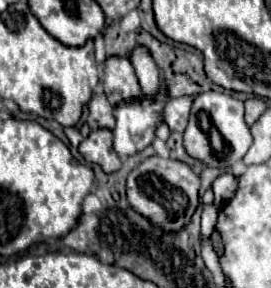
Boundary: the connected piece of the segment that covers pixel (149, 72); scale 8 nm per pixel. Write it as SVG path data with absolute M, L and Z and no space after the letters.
M137 47L131 53L131 63L135 67L141 91L147 95L147 99L157 101L157 93L161 89L161 73L159 73L153 57L149 55L149 51L145 47Z

